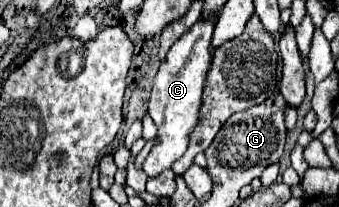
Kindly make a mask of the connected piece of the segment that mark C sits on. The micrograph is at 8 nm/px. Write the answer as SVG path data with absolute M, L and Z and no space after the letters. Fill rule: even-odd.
M199 19L181 39L173 43L165 61L159 65L155 75L151 99L149 99L149 115L159 129L159 143L151 149L147 159L143 161L143 171L153 177L161 171L169 169L173 161L177 161L189 143L189 133L197 127L197 111L201 107L201 91L205 85L205 73L211 63L211 35L213 35L215 19Z

